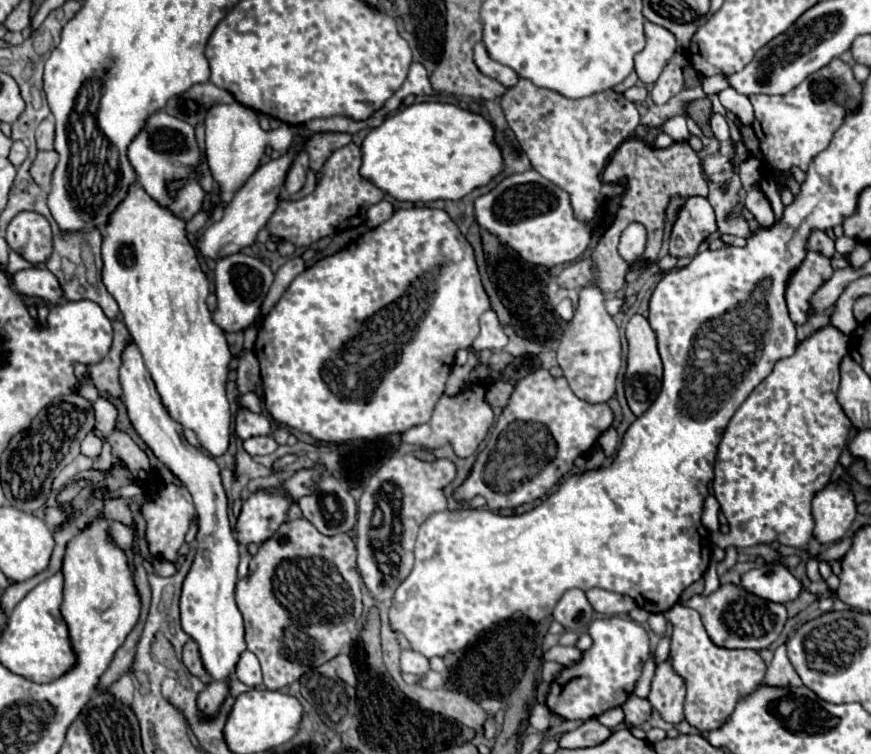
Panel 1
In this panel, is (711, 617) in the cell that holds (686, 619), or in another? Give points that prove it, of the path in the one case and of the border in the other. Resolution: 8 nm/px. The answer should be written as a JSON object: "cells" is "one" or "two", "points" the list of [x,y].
{"cells":"two","points":[[680,603],[683,607],[696,610],[700,614],[702,624],[710,640],[716,646],[730,650],[755,650],[760,653]]}

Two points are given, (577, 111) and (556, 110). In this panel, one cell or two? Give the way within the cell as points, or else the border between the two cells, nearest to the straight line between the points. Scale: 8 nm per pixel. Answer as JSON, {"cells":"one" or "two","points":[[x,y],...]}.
{"cells":"one","points":[[567,114]]}

